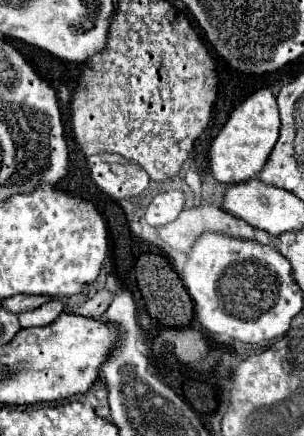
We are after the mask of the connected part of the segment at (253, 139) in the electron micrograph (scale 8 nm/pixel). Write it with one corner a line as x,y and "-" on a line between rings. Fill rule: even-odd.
269,89
255,91
247,101
243,101
223,125
219,135
213,139
209,147
209,173
215,181
223,185
235,185
257,177
267,163
267,157
279,137
279,111
277,101

